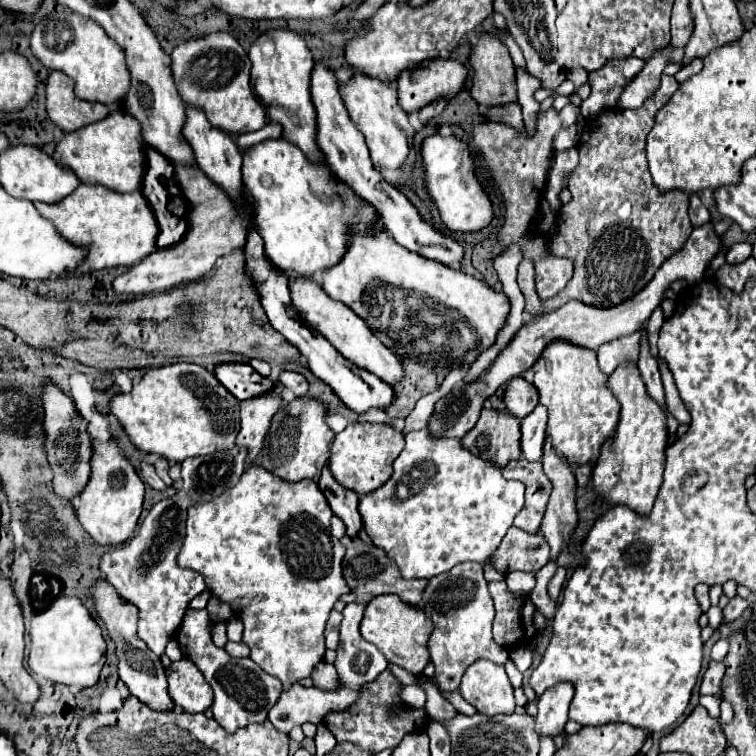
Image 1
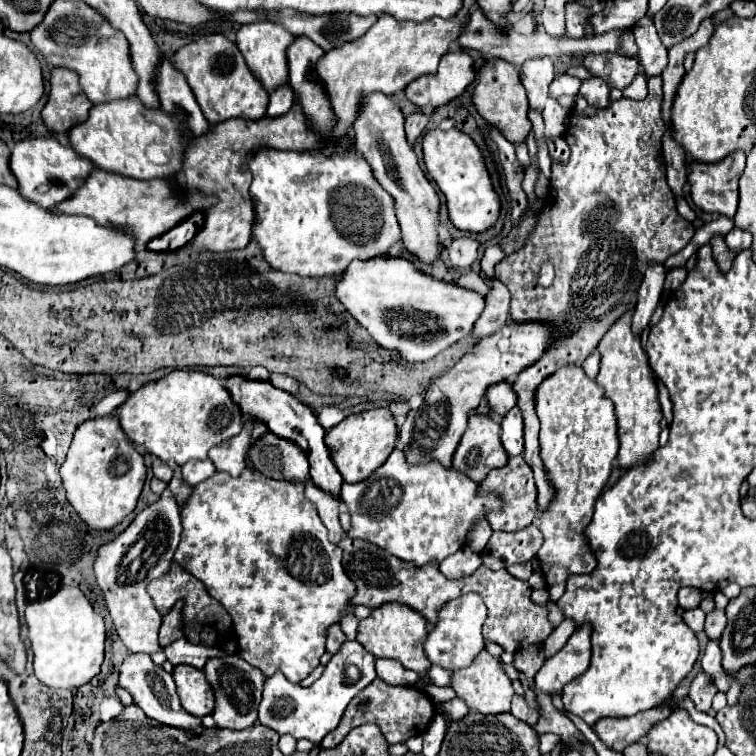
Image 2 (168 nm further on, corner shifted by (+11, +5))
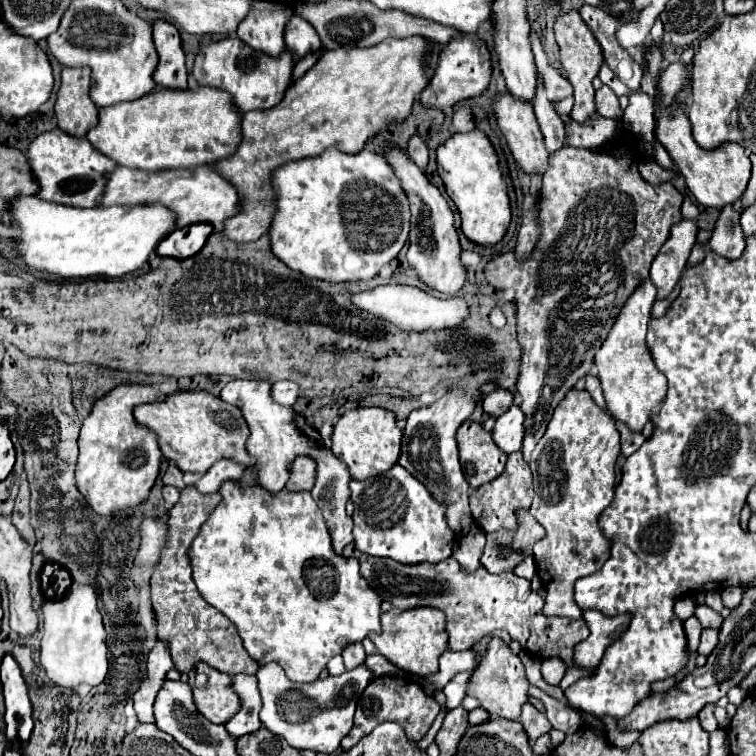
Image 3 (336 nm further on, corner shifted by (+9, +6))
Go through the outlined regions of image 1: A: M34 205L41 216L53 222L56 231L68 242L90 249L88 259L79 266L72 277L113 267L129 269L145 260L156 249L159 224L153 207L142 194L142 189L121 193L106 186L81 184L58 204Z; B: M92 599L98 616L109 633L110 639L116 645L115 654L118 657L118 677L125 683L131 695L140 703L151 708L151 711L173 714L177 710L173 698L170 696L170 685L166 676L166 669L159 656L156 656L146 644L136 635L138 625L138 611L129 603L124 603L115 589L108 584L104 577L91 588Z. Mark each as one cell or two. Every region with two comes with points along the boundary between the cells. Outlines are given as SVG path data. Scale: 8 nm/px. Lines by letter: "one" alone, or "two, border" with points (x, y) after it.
A: one
B: one

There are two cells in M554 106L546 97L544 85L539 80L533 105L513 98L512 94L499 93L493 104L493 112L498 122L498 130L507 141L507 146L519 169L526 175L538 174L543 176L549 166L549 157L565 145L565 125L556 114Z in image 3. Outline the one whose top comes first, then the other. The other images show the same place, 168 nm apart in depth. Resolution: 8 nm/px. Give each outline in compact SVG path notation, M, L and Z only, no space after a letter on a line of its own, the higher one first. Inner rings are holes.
M539 80L533 101L533 112L537 118L540 131L544 137L546 151L549 154L558 152L565 145L565 125L556 114L554 106L546 97L544 85Z
M506 91L499 93L495 98L493 112L498 122L498 130L505 137L519 169L528 176L532 174L543 176L549 166L550 154L546 151L544 137L533 112L533 105L513 98L512 94Z

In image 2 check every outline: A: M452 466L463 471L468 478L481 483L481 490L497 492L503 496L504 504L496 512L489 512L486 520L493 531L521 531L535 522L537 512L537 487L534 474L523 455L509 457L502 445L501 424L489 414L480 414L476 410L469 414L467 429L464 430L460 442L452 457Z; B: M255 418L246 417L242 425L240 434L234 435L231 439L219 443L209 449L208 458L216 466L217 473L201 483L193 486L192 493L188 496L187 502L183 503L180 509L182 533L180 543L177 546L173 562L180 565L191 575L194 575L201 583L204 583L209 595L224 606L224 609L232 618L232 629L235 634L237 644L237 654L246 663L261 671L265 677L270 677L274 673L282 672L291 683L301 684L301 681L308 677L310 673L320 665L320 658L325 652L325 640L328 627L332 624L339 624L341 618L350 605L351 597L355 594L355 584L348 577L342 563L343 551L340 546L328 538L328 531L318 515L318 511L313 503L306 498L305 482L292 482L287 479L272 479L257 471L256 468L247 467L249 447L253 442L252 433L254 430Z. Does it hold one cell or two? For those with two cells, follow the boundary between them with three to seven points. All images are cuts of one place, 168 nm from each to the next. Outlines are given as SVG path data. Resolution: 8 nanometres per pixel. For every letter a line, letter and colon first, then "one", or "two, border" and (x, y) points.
A: two, border (509, 457), (502, 466), (495, 467), (481, 482)
B: two, border (246, 465), (234, 477), (227, 471), (217, 472)

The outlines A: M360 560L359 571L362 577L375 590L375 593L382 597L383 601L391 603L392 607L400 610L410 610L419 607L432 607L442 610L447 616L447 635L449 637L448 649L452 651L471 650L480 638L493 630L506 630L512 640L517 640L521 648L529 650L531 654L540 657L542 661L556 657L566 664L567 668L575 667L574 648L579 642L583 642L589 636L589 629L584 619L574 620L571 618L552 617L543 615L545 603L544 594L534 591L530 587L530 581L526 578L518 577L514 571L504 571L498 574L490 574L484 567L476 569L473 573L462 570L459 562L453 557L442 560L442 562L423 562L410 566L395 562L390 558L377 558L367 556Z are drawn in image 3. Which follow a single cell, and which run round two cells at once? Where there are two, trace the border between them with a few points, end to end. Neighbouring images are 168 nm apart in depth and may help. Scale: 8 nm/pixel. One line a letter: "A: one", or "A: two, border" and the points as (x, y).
A: one

